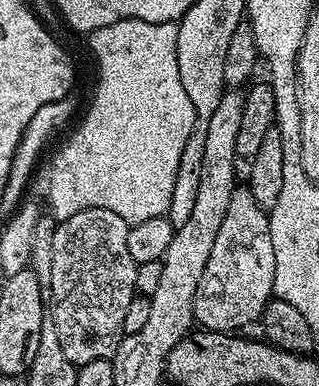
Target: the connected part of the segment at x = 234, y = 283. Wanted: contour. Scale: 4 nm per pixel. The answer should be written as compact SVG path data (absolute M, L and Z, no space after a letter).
M247 187L234 188L227 215L215 243L207 267L199 279L193 300L193 319L202 330L210 333L236 334L244 325L260 322L265 304L274 296L275 247L271 247L269 214L251 195Z

